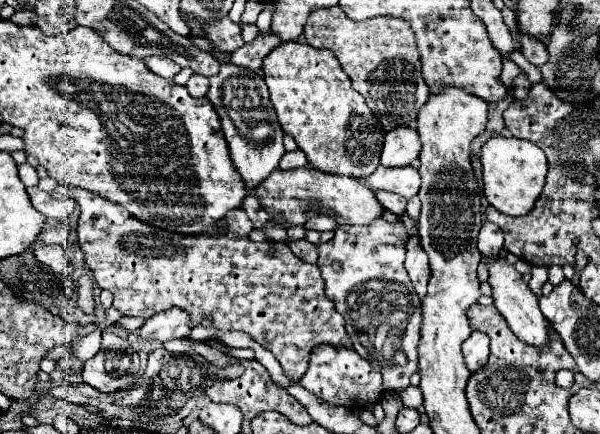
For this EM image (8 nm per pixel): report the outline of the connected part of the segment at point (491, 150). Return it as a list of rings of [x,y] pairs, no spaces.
[[[515,136],[491,138],[481,148],[481,164],[483,164],[483,192],[491,206],[509,216],[523,216],[533,208],[535,200],[543,190],[547,174],[545,152],[537,144]]]

